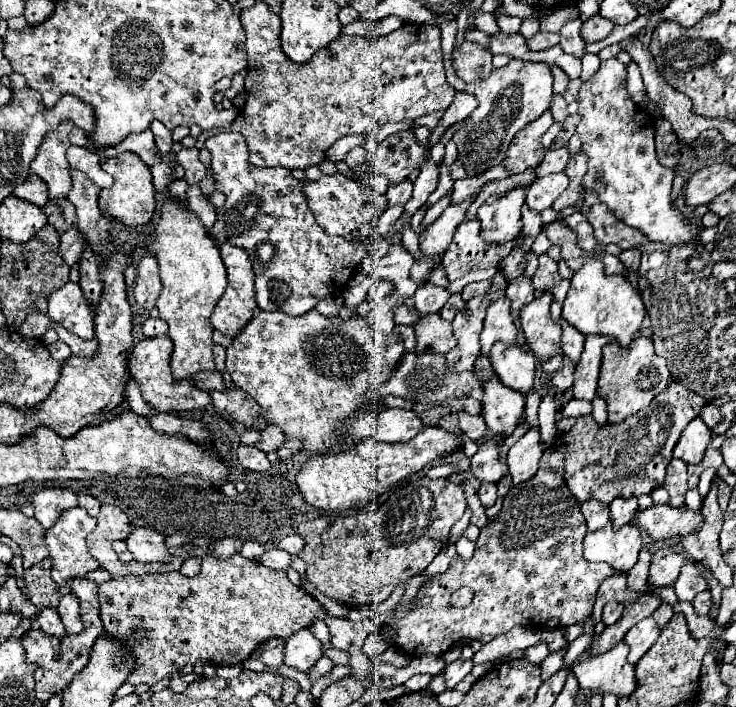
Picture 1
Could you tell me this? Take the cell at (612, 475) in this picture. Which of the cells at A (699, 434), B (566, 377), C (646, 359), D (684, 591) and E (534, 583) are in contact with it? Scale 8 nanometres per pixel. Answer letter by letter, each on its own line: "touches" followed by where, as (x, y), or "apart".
A: touches (681, 435)
B: apart
C: touches (642, 408)
D: apart
E: touches (564, 474)

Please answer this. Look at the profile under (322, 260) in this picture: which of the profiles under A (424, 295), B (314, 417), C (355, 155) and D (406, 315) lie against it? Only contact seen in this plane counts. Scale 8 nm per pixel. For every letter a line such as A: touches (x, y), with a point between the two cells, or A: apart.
A: apart
B: touches (287, 313)
C: apart
D: apart

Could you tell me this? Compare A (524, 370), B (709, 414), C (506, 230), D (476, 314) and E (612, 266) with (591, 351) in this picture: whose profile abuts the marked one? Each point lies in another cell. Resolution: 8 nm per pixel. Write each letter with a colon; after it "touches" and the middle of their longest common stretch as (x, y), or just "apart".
A: apart
B: apart
C: apart
D: apart
E: apart

